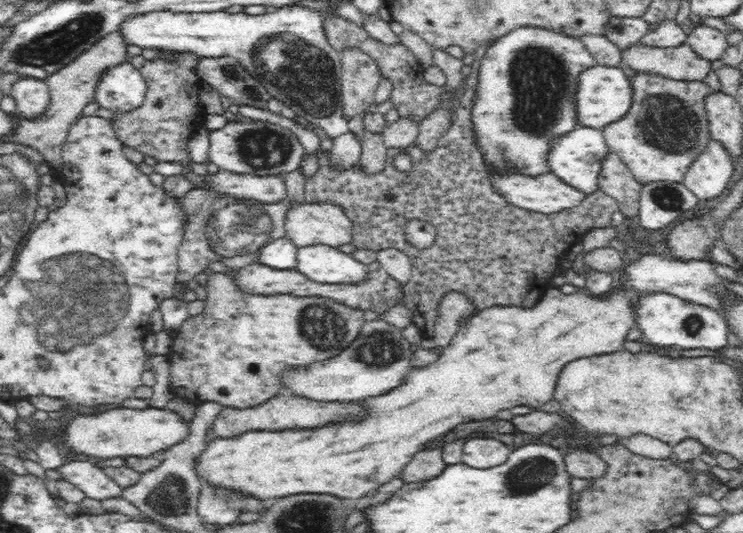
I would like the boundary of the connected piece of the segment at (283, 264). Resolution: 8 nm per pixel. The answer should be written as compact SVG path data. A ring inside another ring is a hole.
M285 236L272 239L257 251L256 263L278 270L294 269L296 266L297 246Z

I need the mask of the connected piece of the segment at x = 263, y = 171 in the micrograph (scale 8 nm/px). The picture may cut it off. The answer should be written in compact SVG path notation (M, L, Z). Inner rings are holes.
M262 121L226 122L220 130L208 131L208 162L222 170L252 176L286 175L302 162L303 148L296 137L283 126Z

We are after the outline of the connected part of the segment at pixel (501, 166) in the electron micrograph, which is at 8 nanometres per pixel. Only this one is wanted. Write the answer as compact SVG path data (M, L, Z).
M532 26L512 30L494 40L494 44L488 49L478 74L476 100L472 108L472 121L476 125L484 162L498 171L544 174L549 171L546 157L550 139L566 134L578 126L573 98L576 82L580 72L597 65L596 60L580 39Z

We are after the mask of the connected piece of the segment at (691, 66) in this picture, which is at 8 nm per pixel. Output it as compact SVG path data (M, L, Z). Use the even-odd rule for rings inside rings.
M687 42L676 48L648 48L637 43L621 56L622 67L630 73L654 72L674 80L704 80L712 62L697 54Z

